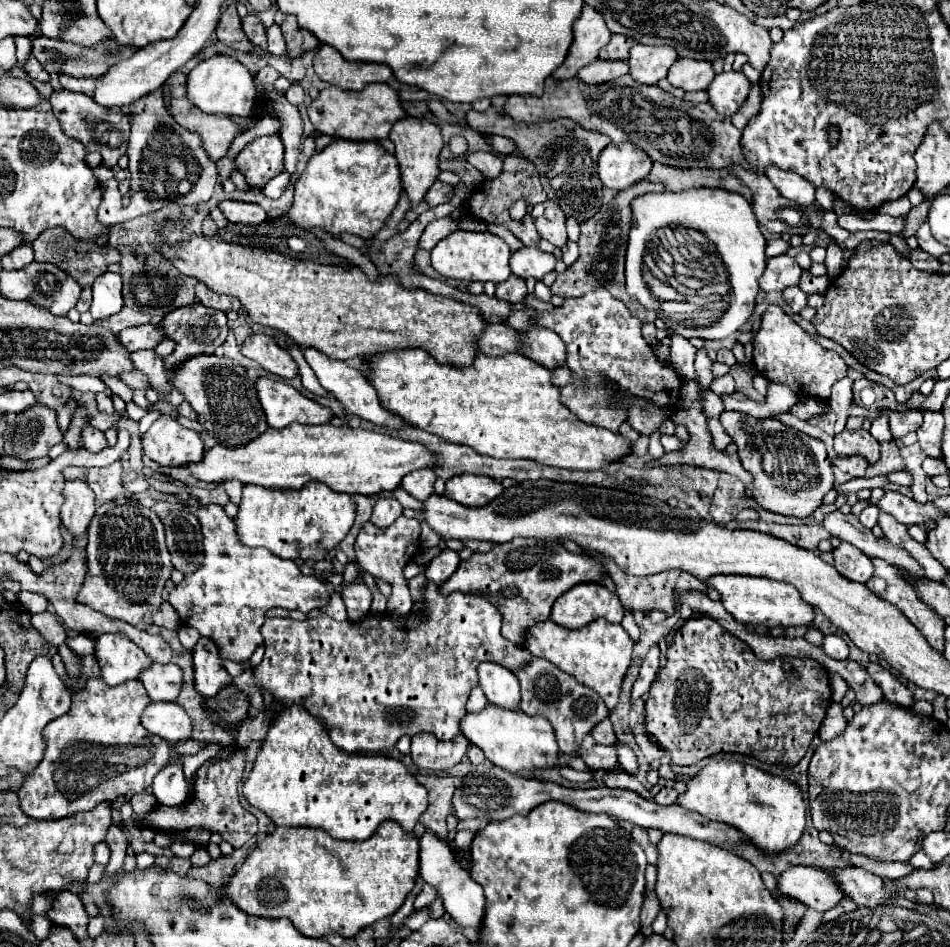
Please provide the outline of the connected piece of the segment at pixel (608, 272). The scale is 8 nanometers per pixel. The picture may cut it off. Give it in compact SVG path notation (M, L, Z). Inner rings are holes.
M642 179L642 181L638 181L638 185L632 185L630 189L624 189L622 193L618 193L610 205L604 205L600 213L596 213L590 221L580 225L580 241L578 241L580 257L572 267L568 267L564 273L560 273L556 277L554 285L550 287L552 293L556 293L564 299L570 299L570 297L582 297L588 291L604 287L604 289L610 289L610 293L616 299L622 299L622 303L626 303L630 313L634 313L642 323L656 319L656 313L638 305L638 301L634 301L634 297L630 297L624 287L624 255L626 255L626 245L628 245L628 229L630 229L630 221L632 221L630 203L634 197L650 193L650 191L664 191L664 185Z

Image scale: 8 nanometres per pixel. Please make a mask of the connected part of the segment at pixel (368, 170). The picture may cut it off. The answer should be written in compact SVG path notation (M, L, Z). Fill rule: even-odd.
M334 139L326 149L310 157L296 181L294 205L288 215L300 229L320 229L332 235L348 231L368 241L384 227L400 193L398 161L378 141Z

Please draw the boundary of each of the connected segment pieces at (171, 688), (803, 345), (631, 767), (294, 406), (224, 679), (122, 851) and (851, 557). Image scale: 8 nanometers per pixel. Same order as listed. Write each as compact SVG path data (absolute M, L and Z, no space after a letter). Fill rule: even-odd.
M152 663L152 667L144 669L138 679L152 701L176 701L182 685L182 669L174 663Z
M768 305L768 309L762 315L760 331L756 333L752 343L754 343L752 359L754 359L756 371L768 381L786 385L802 397L816 397L816 399L820 397L826 401L830 397L832 385L842 377L846 377L846 371L848 371L846 363L838 353L820 347L778 305Z
M616 741L616 747L618 747L618 765L622 769L626 769L628 773L636 773L636 767L638 767L636 755L632 751L628 751L620 741Z
M260 377L256 381L258 397L264 407L268 425L274 429L284 429L290 423L330 423L334 413L328 407L304 397L286 381L274 381Z
M200 637L192 649L194 663L194 687L202 697L214 697L220 689L232 683L232 677L222 669L222 659L216 651L214 641Z
M112 825L108 829L108 835L106 835L106 843L112 851L110 855L110 863L106 865L106 873L104 877L110 877L114 873L118 873L124 865L124 857L126 857L126 847L128 847L128 839L124 835L124 831L118 827L118 825Z
M840 543L834 553L834 567L842 577L858 583L866 583L872 577L872 561L860 549L854 549L850 543Z

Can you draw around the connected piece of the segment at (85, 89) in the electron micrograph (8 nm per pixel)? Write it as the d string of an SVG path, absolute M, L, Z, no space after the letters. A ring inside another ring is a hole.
M60 75L60 83L64 89L70 89L70 91L76 91L76 93L86 93L86 95L92 95L94 93L94 85L96 81L92 77L70 77L70 75Z

